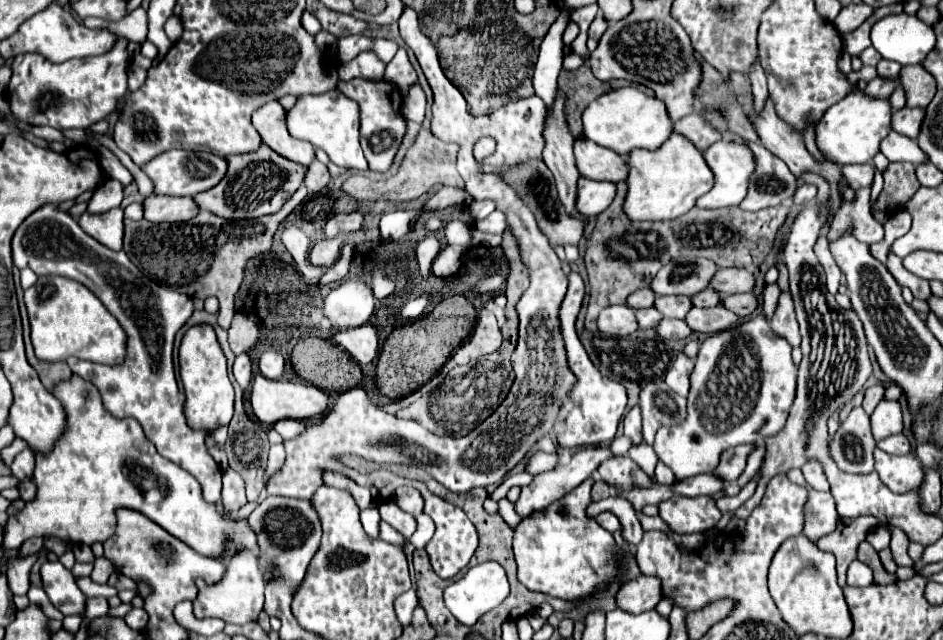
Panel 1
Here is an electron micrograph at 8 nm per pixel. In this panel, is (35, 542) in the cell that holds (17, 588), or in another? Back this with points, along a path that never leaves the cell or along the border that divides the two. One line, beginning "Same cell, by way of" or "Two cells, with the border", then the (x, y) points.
Two cells, with the border (15, 555), (16, 558), (26, 558), (29, 556), (34, 556), (44, 547)

